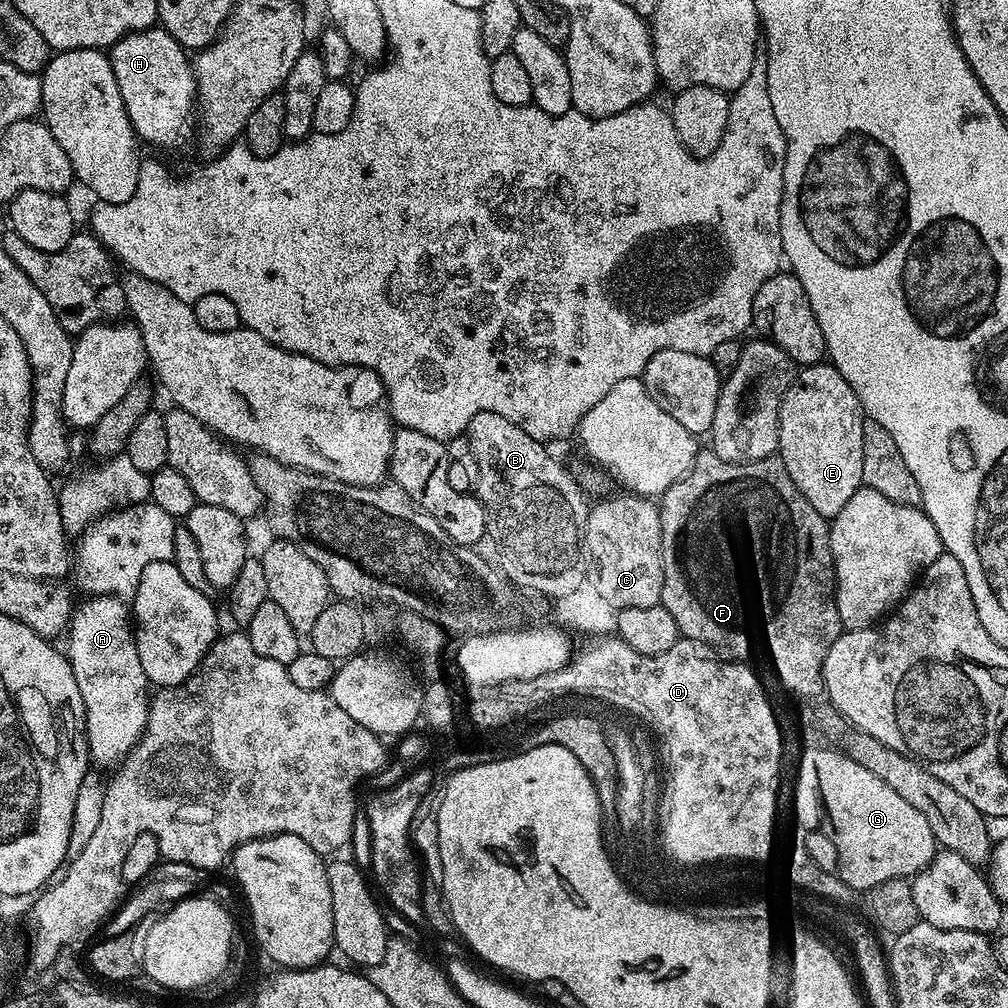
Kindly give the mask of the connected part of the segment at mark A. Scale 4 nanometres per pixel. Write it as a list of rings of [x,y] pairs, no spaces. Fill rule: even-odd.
[[[114,594],[95,596],[85,599],[85,604],[75,605],[70,623],[66,629],[68,648],[66,655],[72,667],[74,682],[78,684],[78,694],[84,703],[84,731],[88,742],[88,755],[91,763],[100,768],[115,769],[128,752],[140,741],[144,732],[148,705],[150,703],[150,685],[138,662],[138,650],[133,625],[130,623],[130,608]]]

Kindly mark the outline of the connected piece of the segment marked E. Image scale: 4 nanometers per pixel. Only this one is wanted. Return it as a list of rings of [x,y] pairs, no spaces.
[[[830,362],[810,364],[797,371],[796,379],[789,384],[780,399],[780,447],[778,458],[786,466],[794,486],[825,518],[834,518],[854,498],[864,484],[863,428],[866,417],[860,399],[854,394],[850,382]]]

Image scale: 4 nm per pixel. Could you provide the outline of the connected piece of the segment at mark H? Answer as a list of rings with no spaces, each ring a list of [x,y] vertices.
[[[153,26],[123,36],[110,49],[110,59],[126,114],[137,137],[156,148],[180,148],[194,132],[196,79],[186,49],[164,28]]]

